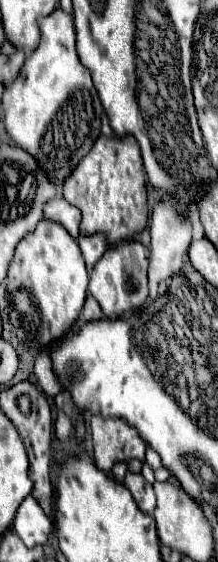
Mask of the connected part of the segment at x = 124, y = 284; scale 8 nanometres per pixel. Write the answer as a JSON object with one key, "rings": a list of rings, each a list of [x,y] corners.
{"rings":[[[125,239],[117,245],[111,245],[105,255],[95,263],[91,271],[89,291],[101,305],[107,317],[121,317],[133,307],[141,307],[147,301],[147,267],[149,267],[149,251],[145,245],[133,239]]]}

